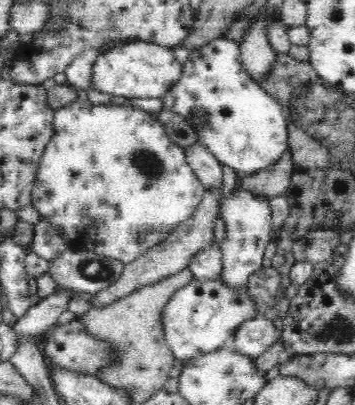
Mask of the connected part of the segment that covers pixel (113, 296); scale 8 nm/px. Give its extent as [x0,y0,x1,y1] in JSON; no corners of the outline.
[91,193,221,307]

